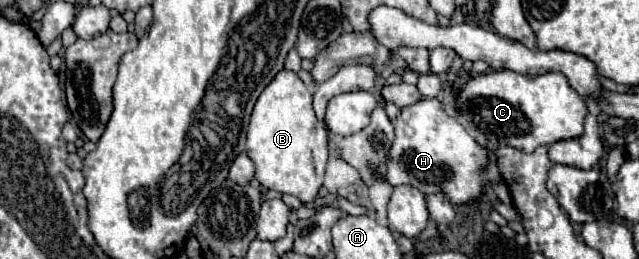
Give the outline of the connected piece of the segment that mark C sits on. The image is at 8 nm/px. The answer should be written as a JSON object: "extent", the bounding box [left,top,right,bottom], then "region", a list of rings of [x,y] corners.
{"extent":[457,70,589,152],"region":[[[497,70],[471,78],[457,96],[457,120],[477,142],[493,144],[495,138],[497,144],[523,152],[533,152],[537,146],[549,146],[565,138],[579,138],[585,114],[589,114],[585,100],[557,72],[525,76],[513,70]]]}

